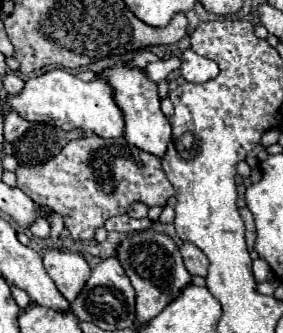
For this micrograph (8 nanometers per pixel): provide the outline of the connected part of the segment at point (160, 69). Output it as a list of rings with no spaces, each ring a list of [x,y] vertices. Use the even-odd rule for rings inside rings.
[[[172,56],[170,60],[158,60],[158,62],[152,62],[146,66],[146,72],[150,76],[150,80],[154,82],[160,82],[164,80],[172,70],[176,70],[182,64],[182,60],[178,56]]]

